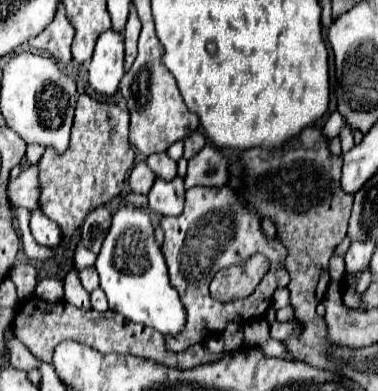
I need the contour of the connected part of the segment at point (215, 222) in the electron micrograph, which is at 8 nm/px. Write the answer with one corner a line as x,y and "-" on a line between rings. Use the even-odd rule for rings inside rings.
191,187
185,193
183,213
177,217
161,217
159,221
165,241
163,255
169,267
171,285
179,291
179,297
187,309
189,321
187,329
179,337
165,337
167,347
171,351
187,349
187,345
203,343
205,337
201,333
203,325
211,333
221,333
227,321
245,323
247,319
259,319
271,305
273,291
277,287
285,287
289,283
289,273
285,269
287,249
277,239
267,239
261,231
259,217
255,213
241,207
237,193
231,187
-
245,253
263,253
271,261
269,273
263,277
259,287
245,299
235,299
229,303
221,303
209,295
209,281
213,273
235,263

